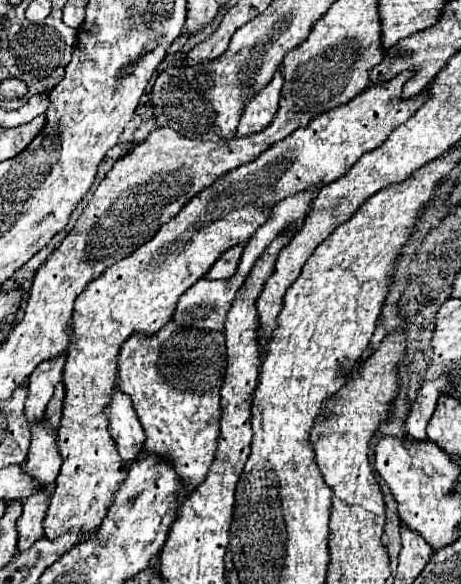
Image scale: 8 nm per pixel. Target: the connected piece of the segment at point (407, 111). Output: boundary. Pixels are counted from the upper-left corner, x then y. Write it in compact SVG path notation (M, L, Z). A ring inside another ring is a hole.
M397 74L397 78L391 78L389 82L377 82L371 88L365 88L361 94L357 94L353 100L347 104L341 104L329 112L323 112L315 116L305 128L295 130L281 142L273 144L261 156L245 166L239 166L225 176L221 176L213 186L203 190L173 218L173 222L167 222L161 226L161 230L151 238L147 244L137 248L133 254L127 258L115 262L109 266L99 278L89 282L89 286L77 296L75 300L75 310L73 310L73 330L69 338L69 348L67 348L67 362L63 370L63 384L65 384L65 404L63 404L63 418L61 426L57 430L57 444L59 452L63 458L61 472L55 482L55 492L51 496L51 504L47 510L47 516L43 520L43 530L45 538L55 540L61 534L69 532L71 528L81 528L85 536L91 536L101 520L105 518L113 494L117 492L117 486L125 480L127 466L121 460L115 442L109 434L109 420L105 418L105 406L111 402L113 386L117 380L117 354L121 344L129 338L129 334L143 332L147 336L155 334L159 328L163 328L181 298L181 294L191 288L199 278L209 272L213 262L223 254L223 250L229 250L237 244L249 242L249 238L257 232L261 224L265 224L271 216L271 210L277 202L281 202L287 196L293 196L297 192L309 190L309 188L323 188L341 176L349 172L349 168L365 154L375 148L379 148L391 130L407 122L419 106L429 98L429 90L423 90L419 96L413 98L401 98L401 88L409 80L409 74Z

